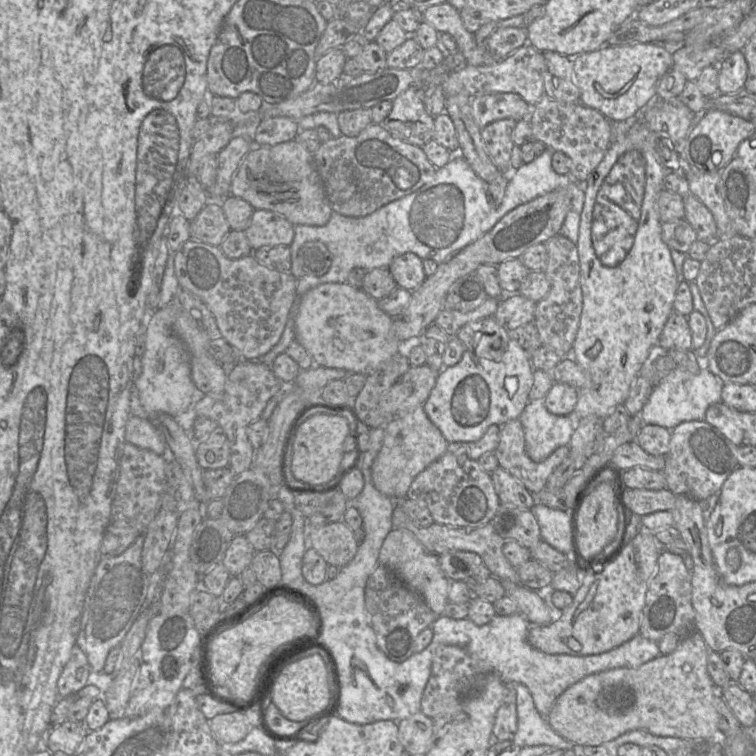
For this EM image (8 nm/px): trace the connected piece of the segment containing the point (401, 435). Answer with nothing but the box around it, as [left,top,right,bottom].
[372,406,447,501]

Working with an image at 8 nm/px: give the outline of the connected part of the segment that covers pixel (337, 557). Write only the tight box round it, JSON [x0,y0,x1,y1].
[308,521,359,568]

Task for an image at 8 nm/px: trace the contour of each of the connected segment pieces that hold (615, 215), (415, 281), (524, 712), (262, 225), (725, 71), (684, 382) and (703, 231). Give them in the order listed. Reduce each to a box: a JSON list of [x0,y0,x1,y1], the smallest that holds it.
[[571,99,693,420],[388,253,427,292],[513,684,577,750],[244,209,294,251],[717,51,748,94],[640,367,723,430],[683,194,718,243]]

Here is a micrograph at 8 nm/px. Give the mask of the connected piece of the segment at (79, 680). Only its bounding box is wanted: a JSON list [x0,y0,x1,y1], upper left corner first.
[57,644,90,697]

